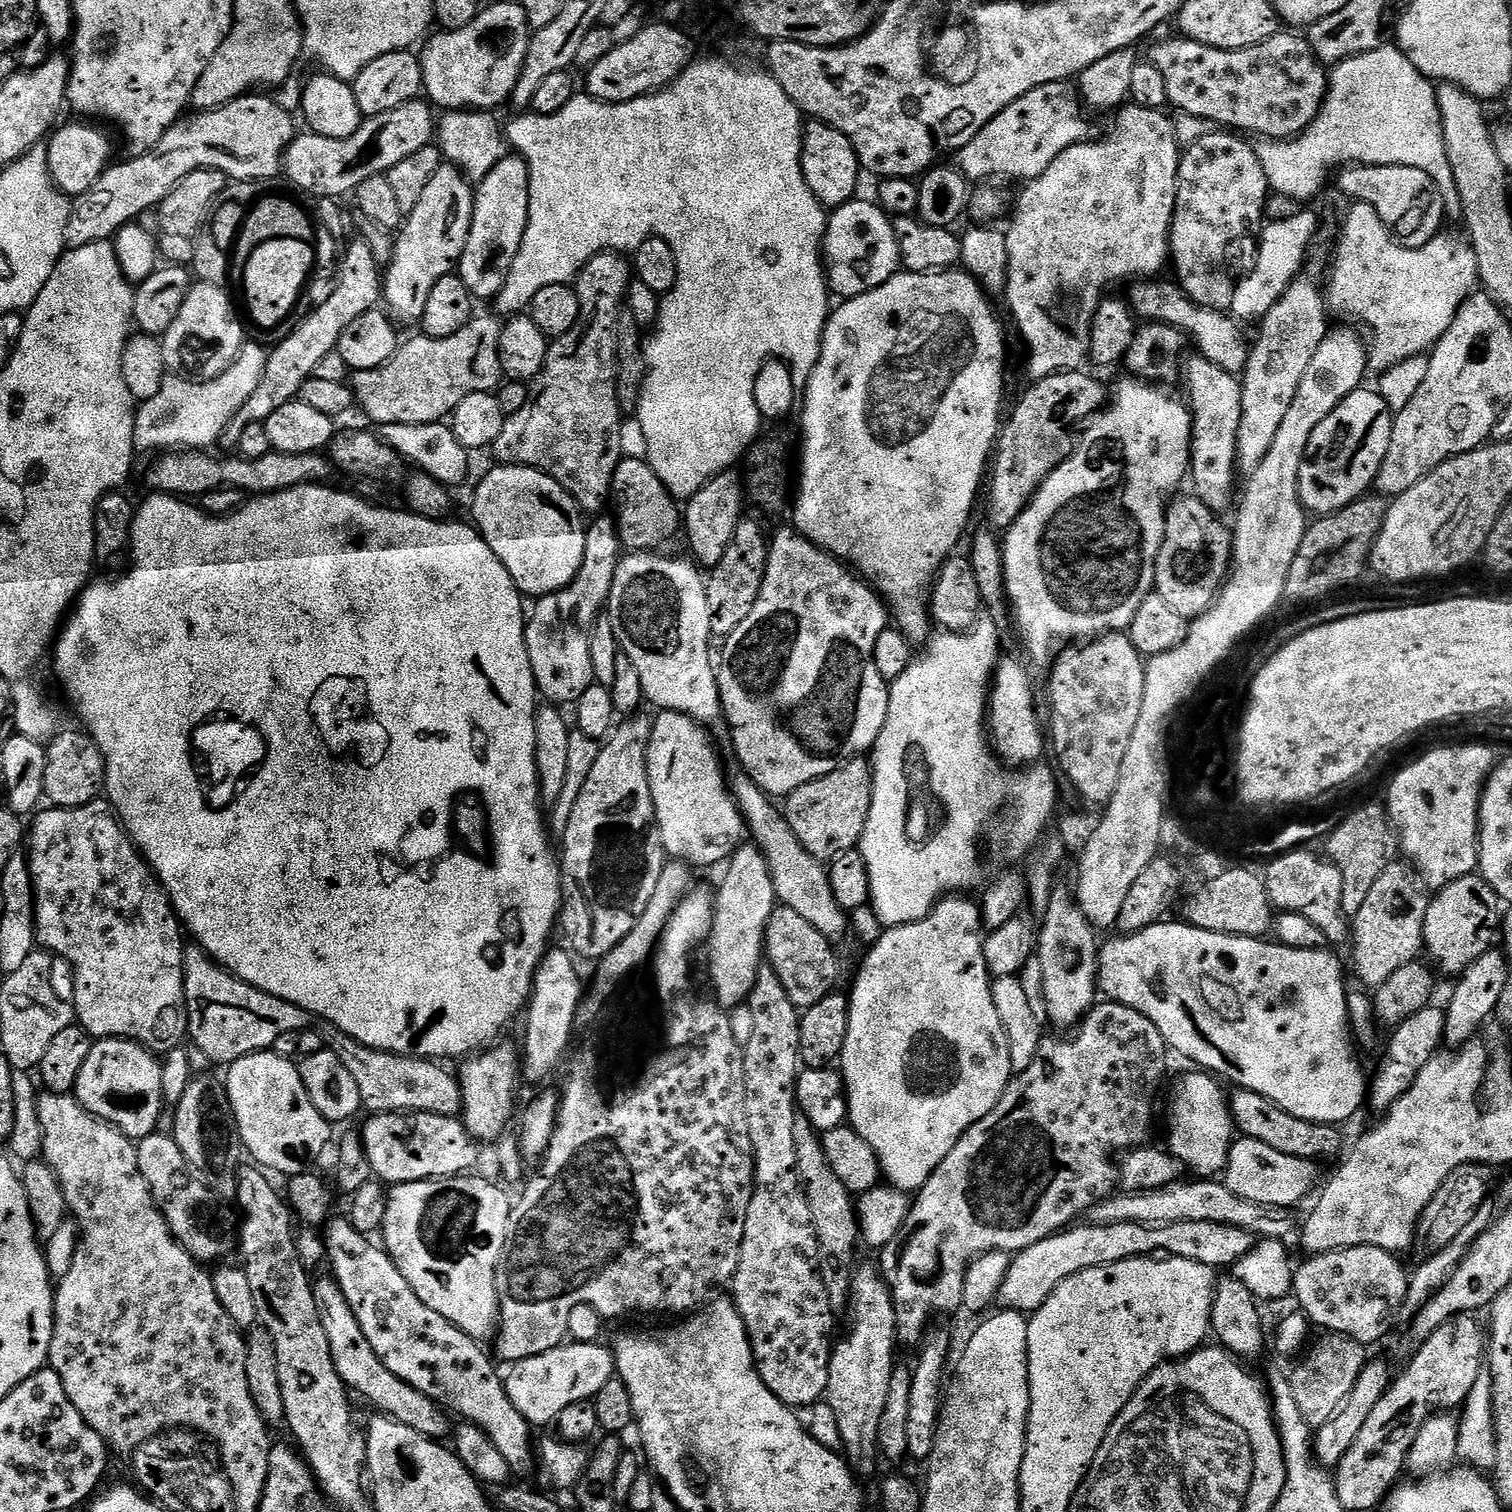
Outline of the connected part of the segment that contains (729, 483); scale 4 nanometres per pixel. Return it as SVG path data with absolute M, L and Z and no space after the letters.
M735 471L720 472L713 480L708 480L702 490L687 497L682 508L682 532L688 535L688 548L691 559L701 569L711 570L722 562L722 554L726 554L726 546L730 546L730 538L734 538L734 530L745 515L746 497L742 489L742 480Z

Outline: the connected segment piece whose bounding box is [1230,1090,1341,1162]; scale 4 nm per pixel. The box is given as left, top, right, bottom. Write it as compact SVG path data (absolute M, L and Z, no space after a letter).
M1236 1090L1233 1093L1233 1096L1232 1093L1230 1096L1230 1111L1235 1131L1241 1137L1266 1142L1266 1146L1282 1154L1309 1162L1316 1162L1319 1156L1341 1155L1339 1127L1330 1124L1311 1124L1302 1118L1294 1118L1294 1114L1286 1114L1286 1110L1262 1098L1262 1094L1252 1094L1243 1090Z

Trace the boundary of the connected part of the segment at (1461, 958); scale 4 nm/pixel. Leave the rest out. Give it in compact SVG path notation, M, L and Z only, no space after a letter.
M1479 874L1458 878L1444 888L1439 889L1433 896L1436 897L1431 897L1428 900L1428 909L1424 915L1424 948L1426 949L1426 956L1428 952L1429 958L1427 957L1427 959L1437 969L1440 967L1446 975L1456 978L1459 977L1461 972L1466 971L1482 953L1489 951L1493 947L1492 939L1495 936L1497 939L1502 928L1502 901L1496 895L1496 891Z

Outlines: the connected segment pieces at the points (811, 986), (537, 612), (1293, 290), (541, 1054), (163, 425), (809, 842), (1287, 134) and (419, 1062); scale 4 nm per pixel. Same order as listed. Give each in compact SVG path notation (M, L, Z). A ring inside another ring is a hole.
M777 906L770 914L770 922L764 930L764 954L766 957L767 967L782 978L782 986L786 986L786 994L790 994L790 1002L796 1004L797 1009L803 1010L814 1006L814 1002L822 1002L822 998L837 987L836 975L840 972L840 964L836 961L836 952L833 945L806 918L794 914L794 910Z
M611 519L608 520L600 520L597 524L587 525L586 531L584 533L584 553L582 554L582 566L576 572L576 577L570 581L570 583L565 586L562 590L558 590L554 594L550 594L549 596L539 597L535 601L536 604L531 605L530 615L527 617L525 626L524 626L524 637L526 638L526 650L530 654L530 666L532 667L532 673L534 674L534 682L536 683L537 693L541 697L544 696L549 705L552 706L565 706L564 704L569 704L569 706L575 706L579 703L582 698L582 694L586 694L586 690L588 687L594 682L592 679L592 667L590 666L590 638L592 637L592 630L594 625L597 623L598 617L596 615L601 615L602 609L608 603L608 595L610 594L610 586L614 582L614 570L619 566L622 559L622 547L620 544L620 539L617 536L617 529L613 524Z
M1297 278L1293 280L1292 285L1282 294L1282 298L1278 298L1278 302L1274 302L1274 306L1270 306L1270 310L1264 316L1263 320L1259 321L1258 328L1260 333L1257 334L1256 340L1254 336L1254 343L1251 345L1248 353L1248 365L1245 366L1242 373L1242 383L1240 389L1242 390L1242 416L1238 422L1238 442L1236 443L1236 466L1241 473L1249 474L1259 466L1270 446L1274 441L1274 436L1278 431L1278 426L1282 423L1282 418L1286 415L1286 410L1290 407L1290 402L1294 399L1294 394L1298 394L1298 386L1302 386L1302 377L1306 375L1306 370L1310 367L1310 361L1314 358L1314 354L1318 351L1318 346L1322 346L1322 342L1330 331L1330 323L1328 324L1328 316L1330 317L1329 309L1326 307L1326 296L1320 288L1312 280L1304 280L1305 278Z
M556 946L547 950L536 968L532 992L524 1012L526 1034L524 1052L522 1048L522 1076L530 1084L542 1084L553 1076L560 1062L562 1064L565 1061L572 1032L576 1030L576 1016L583 999L584 986L582 988L574 970L575 959L565 952Z
M252 342L245 343L231 366L218 378L197 382L187 378L168 378L154 394L135 409L133 445L144 452L163 454L169 450L208 450L219 441L226 426L242 410L246 398L254 394L268 352Z
M864 758L847 760L814 782L798 786L786 797L782 811L790 822L790 830L798 834L798 842L814 859L831 862L843 852L853 851L866 830L866 818L872 801L872 769Z
M1281 30L1266 42L1242 50L1211 48L1187 38L1169 38L1153 45L1146 60L1154 66L1154 70L1161 72L1162 79L1166 81L1166 94L1171 107L1181 108L1186 115L1197 116L1200 120L1213 120L1216 123L1213 125L1221 129L1235 130L1249 137L1290 140L1299 136L1307 130L1310 122L1314 122L1328 93L1329 73L1325 65L1317 60L1307 39L1292 30Z
M321 1023L318 1031L322 1034L327 1051L338 1054L338 1058L342 1058L342 1066L350 1070L358 1086L361 1109L365 1113L425 1112L438 1116L461 1115L460 1081L444 1069L447 1067L443 1063L374 1050L350 1038L350 1034L338 1030L332 1024Z

